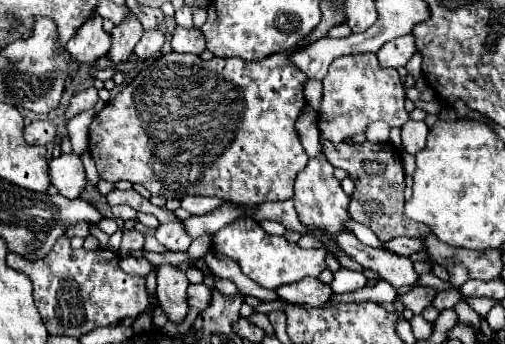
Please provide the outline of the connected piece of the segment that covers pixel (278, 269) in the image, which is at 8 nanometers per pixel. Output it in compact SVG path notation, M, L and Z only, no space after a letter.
M242 219L236 221L234 225L220 229L218 233L212 235L212 249L216 253L222 253L236 261L246 277L256 281L258 285L266 289L278 289L282 285L300 281L304 277L318 277L322 269L326 269L324 249L302 249L298 243L290 243L284 237L278 235L268 235L262 231L258 221L254 219Z

